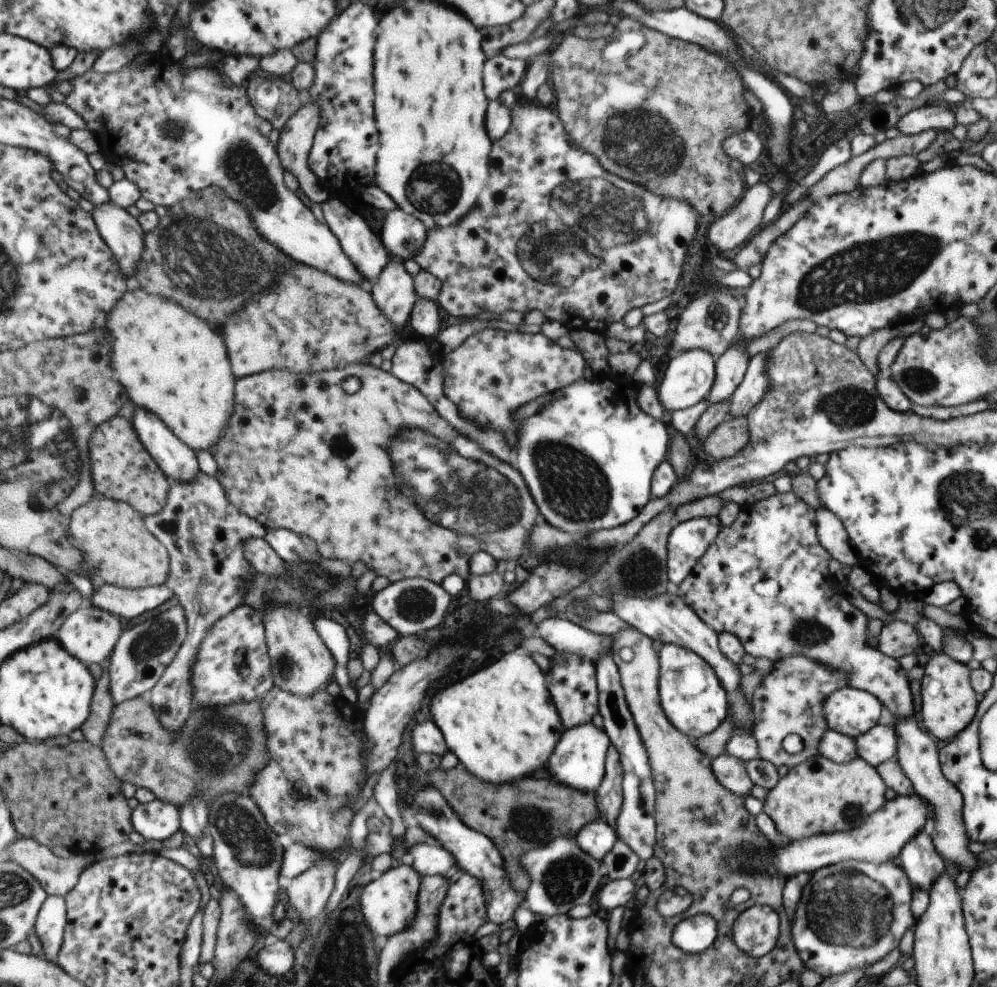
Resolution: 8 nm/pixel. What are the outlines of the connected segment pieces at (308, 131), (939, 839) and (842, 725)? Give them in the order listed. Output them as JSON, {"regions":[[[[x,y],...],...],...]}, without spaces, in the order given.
{"regions":[[[[317,102],[315,104],[304,104],[301,110],[294,114],[285,125],[285,128],[280,131],[276,146],[278,147],[279,158],[282,158],[283,161],[283,168],[298,179],[299,187],[305,195],[312,202],[324,203],[331,197],[330,191],[322,185],[320,178],[309,168],[308,163],[317,130],[319,130],[319,124],[321,124],[321,114],[323,112],[319,108],[321,106]]],[[[893,718],[891,724],[895,736],[897,736],[897,748],[895,757],[903,774],[909,779],[914,792],[921,798],[927,799],[927,804],[931,806],[933,816],[931,824],[934,829],[931,830],[933,835],[933,843],[936,851],[943,857],[944,861],[955,864],[958,870],[967,870],[972,872],[977,868],[980,860],[975,854],[967,848],[969,840],[964,831],[963,820],[963,800],[959,790],[941,774],[939,768],[939,751],[930,734],[921,730],[921,726],[917,724],[917,720],[911,718]]],[[[845,687],[826,698],[823,711],[826,722],[831,722],[832,731],[854,739],[877,725],[881,705],[869,692]]]]}

